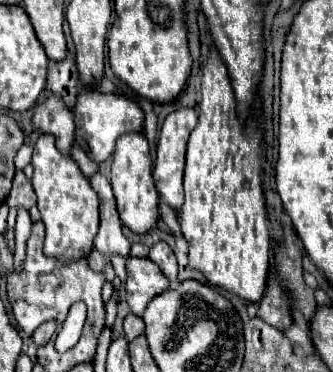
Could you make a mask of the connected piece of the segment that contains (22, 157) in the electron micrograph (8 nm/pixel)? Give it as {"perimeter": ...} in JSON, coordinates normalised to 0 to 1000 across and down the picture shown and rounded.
{"perimeter":[[[72,387],[48,414],[48,457],[66,457],[90,435],[90,425],[96,425],[96,392]]]}

